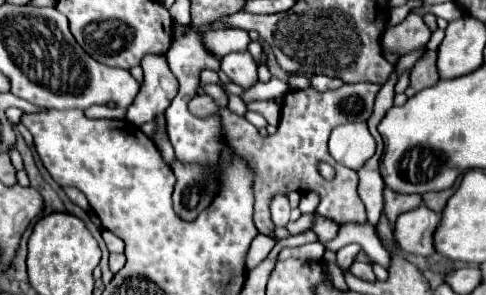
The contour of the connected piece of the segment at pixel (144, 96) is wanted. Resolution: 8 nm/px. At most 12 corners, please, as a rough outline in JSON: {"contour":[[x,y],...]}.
{"contour":[[144,56],[144,82],[126,113],[138,127],[164,114],[178,80],[164,56]]}

